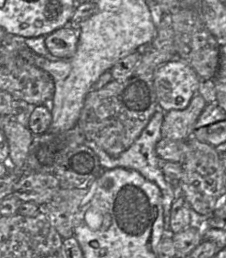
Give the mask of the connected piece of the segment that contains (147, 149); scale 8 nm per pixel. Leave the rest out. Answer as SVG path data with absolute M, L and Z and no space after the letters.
M158 110L151 118L147 126L144 128L140 136L135 140L135 142L123 153L117 157L109 155L105 150L99 147L95 142L91 140L85 140L84 145L89 147L99 158L100 165L104 169L113 169L116 167L122 167L125 169L132 169L138 171L147 180L154 182L161 190L162 193L162 203L164 211L164 236L173 236L173 232L170 228L170 214L173 202L178 195L177 190L167 182L162 171L162 165L164 160L162 160L156 153L156 145L162 139L161 127L164 120L164 112Z

